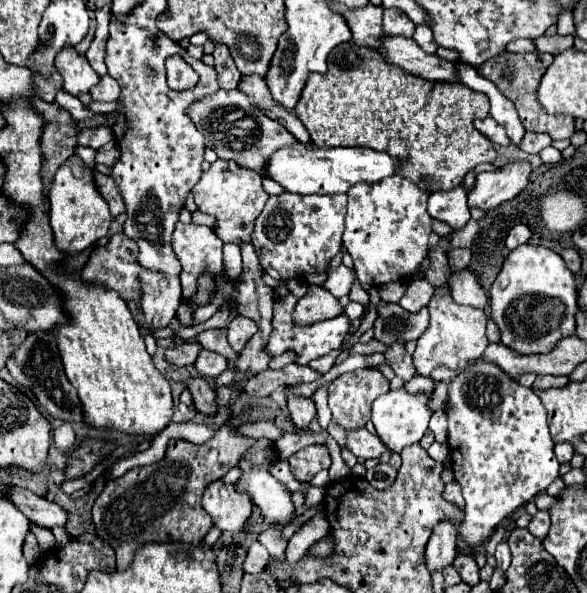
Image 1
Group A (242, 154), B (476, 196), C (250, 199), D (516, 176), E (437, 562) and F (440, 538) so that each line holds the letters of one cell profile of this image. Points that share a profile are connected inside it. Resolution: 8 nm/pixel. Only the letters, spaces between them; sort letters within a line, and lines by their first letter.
A
B D
C
E F

